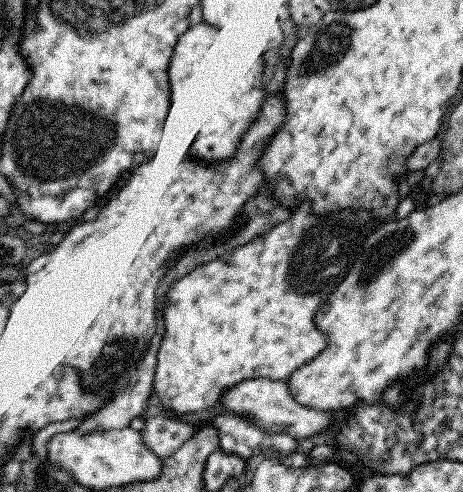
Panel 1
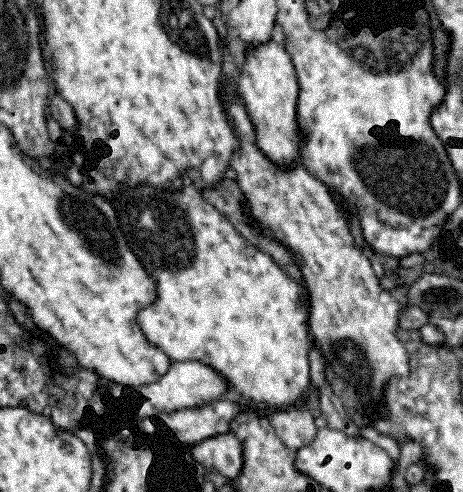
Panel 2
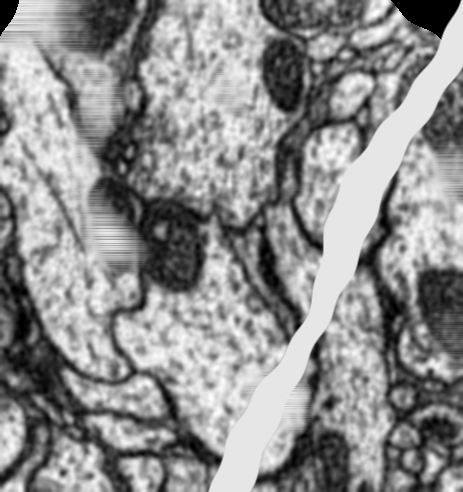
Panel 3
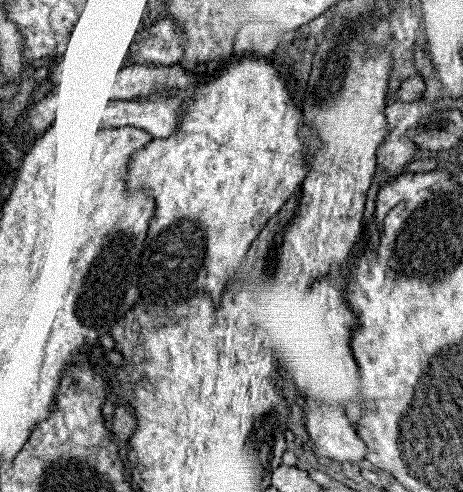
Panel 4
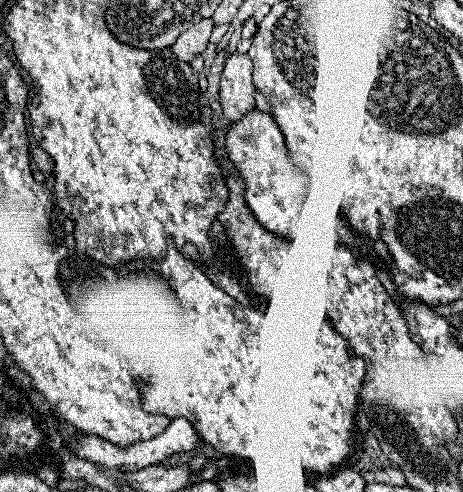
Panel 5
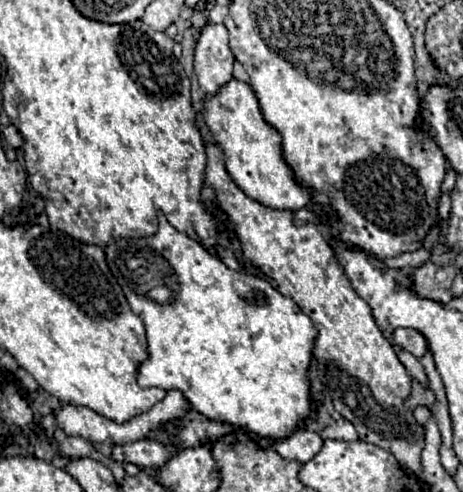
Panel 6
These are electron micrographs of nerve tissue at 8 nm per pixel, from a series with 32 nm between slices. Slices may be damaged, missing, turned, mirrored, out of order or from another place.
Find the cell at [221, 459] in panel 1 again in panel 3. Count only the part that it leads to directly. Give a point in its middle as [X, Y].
[144, 475]

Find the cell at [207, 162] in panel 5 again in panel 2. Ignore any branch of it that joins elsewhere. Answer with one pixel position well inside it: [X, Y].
[141, 65]

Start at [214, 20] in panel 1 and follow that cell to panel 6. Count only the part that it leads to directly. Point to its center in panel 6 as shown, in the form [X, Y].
[214, 64]

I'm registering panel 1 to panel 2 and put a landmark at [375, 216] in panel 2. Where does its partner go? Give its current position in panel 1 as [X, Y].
[77, 189]

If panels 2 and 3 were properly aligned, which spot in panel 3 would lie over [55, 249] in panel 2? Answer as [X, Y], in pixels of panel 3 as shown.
[75, 224]

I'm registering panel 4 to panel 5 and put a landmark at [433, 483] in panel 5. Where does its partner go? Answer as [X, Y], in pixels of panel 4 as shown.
[351, 9]

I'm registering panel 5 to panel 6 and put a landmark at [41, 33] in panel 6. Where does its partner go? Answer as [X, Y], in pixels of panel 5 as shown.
[71, 56]

